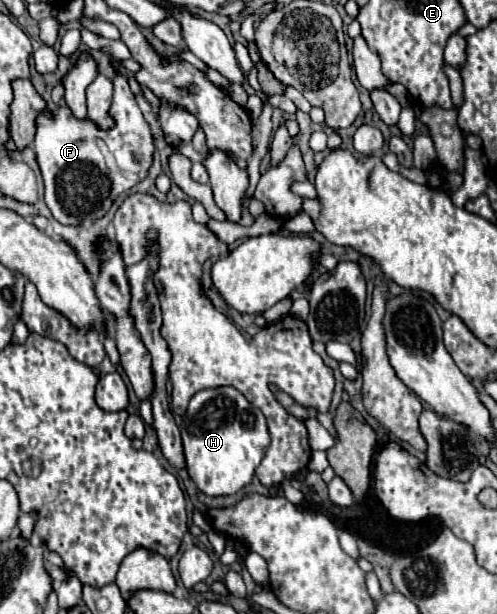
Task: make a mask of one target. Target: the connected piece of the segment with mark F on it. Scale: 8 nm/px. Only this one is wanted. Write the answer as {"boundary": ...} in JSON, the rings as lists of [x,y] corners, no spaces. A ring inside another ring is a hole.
{"boundary":[[[117,71],[111,77],[111,81],[115,85],[113,103],[109,109],[109,117],[115,121],[111,129],[99,129],[91,119],[75,121],[75,117],[71,117],[71,109],[67,109],[65,103],[59,105],[55,117],[37,119],[37,135],[33,145],[45,181],[45,203],[53,217],[63,225],[91,225],[95,219],[105,217],[109,207],[121,193],[129,191],[133,185],[147,177],[149,167],[153,163],[153,135],[135,101],[133,91],[129,89],[127,77],[121,71]]]}

